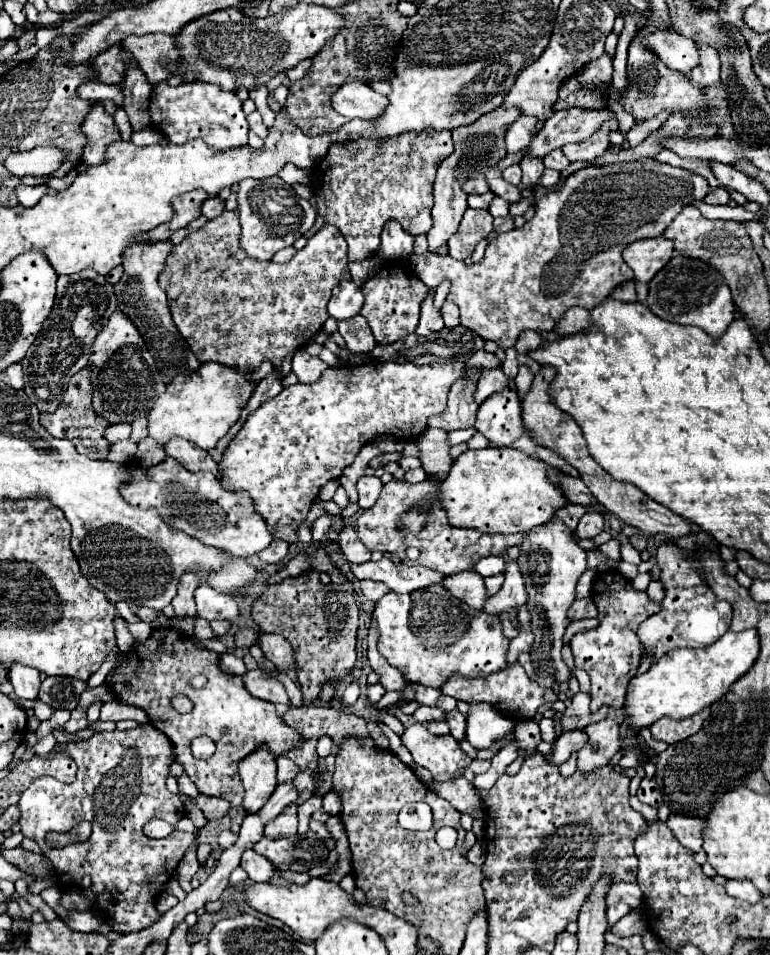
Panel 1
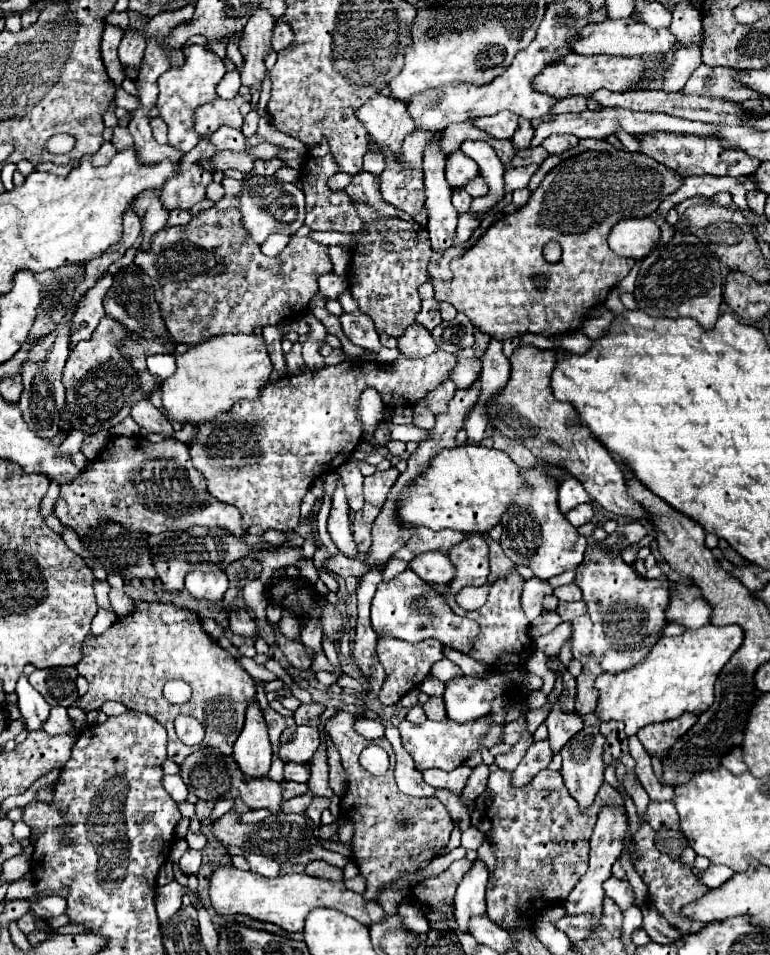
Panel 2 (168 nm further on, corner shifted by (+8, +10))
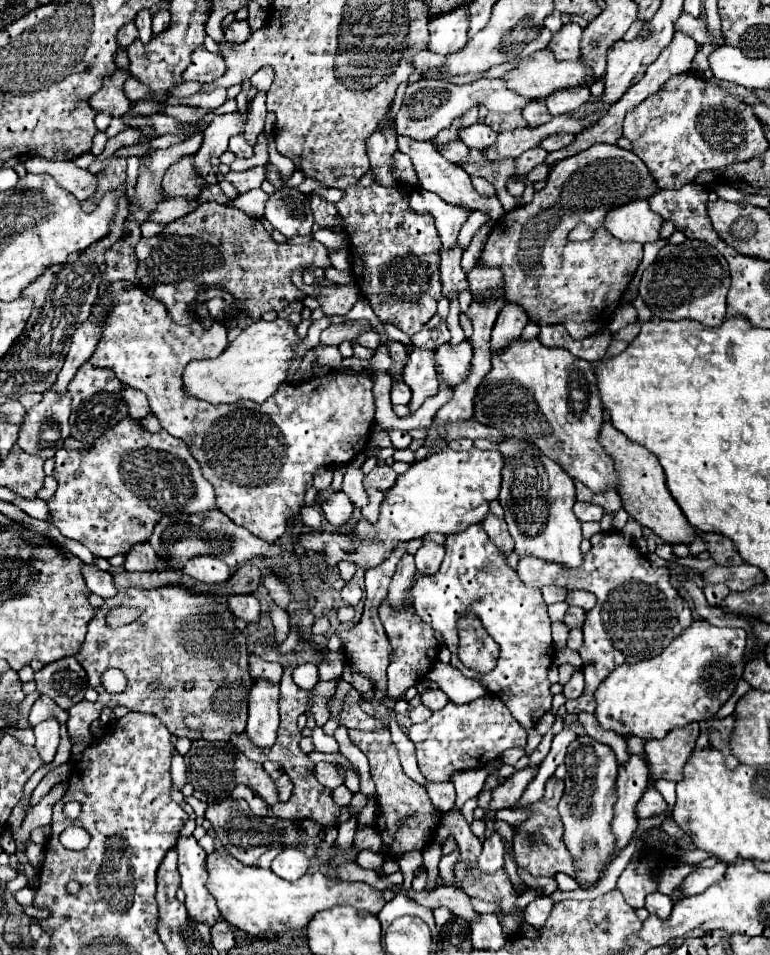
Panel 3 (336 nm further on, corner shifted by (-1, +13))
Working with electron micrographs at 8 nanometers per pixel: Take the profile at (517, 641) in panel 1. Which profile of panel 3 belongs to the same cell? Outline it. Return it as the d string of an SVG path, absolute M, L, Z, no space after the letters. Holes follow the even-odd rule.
M608 533L598 545L592 545L592 549L584 555L584 565L578 567L578 569L562 569L562 565L538 561L536 557L526 557L526 559L520 559L516 571L518 571L518 577L528 587L534 587L534 589L542 589L546 585L559 585L568 591L586 589L586 591L590 591L598 597L596 606L586 612L586 618L582 625L584 645L578 649L580 657L584 659L582 673L586 677L586 687L584 687L584 693L576 701L566 701L566 711L568 713L578 713L580 709L588 711L588 713L594 713L594 709L596 709L594 691L618 665L638 663L638 661L652 659L652 657L660 655L670 645L670 641L676 639L692 623L688 603L670 585L668 567L652 567L650 561L646 557L642 557L640 551L634 545L626 543L620 533Z

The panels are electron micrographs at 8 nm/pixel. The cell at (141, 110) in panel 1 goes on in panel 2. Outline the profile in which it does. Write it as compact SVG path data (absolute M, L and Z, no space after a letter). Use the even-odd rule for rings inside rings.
M127 32L119 44L119 60L123 66L139 70L145 52L145 36L137 32Z

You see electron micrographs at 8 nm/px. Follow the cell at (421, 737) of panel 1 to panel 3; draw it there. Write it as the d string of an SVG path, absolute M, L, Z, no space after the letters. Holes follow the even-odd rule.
M486 695L466 705L448 703L446 709L434 711L428 721L412 725L408 737L416 747L418 767L430 781L448 781L454 771L486 767L488 761L500 757L506 749L526 745L526 731L496 695Z

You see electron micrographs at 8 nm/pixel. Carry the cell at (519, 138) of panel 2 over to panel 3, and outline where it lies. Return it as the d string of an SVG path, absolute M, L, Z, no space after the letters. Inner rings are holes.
M534 101L534 105L528 105L524 111L522 111L528 127L538 127L538 125L544 125L552 119L552 115L548 113L544 101Z

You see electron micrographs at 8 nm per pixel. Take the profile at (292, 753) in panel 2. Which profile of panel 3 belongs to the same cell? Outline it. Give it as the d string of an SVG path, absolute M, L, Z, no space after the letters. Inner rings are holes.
M314 727L312 729L312 743L314 743L314 749L316 751L322 751L322 753L336 753L338 751L338 743L334 737L328 737L322 727Z

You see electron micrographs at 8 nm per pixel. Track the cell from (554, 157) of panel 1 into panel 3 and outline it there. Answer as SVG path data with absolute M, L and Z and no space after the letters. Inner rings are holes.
M534 147L526 153L522 153L516 159L516 173L526 173L526 169L534 169L536 165L546 163L546 155L548 155L548 151L542 149L542 147Z

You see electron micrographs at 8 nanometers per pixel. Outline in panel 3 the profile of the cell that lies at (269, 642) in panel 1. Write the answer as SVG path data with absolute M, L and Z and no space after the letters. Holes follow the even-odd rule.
M232 595L228 599L228 607L232 609L234 617L244 619L246 623L256 623L260 617L260 603L254 595Z

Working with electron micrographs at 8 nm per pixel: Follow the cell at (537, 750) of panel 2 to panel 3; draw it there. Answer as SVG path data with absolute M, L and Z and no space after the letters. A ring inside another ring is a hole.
M538 765L534 767L524 767L520 771L516 771L512 777L508 777L502 785L498 785L494 791L492 791L492 803L490 803L490 815L494 817L494 813L498 809L504 809L504 807L514 807L522 793L526 791L528 783L534 779L534 775L538 773Z

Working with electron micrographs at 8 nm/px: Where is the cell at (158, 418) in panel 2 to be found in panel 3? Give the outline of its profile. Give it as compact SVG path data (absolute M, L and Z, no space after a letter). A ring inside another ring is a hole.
M126 387L124 389L124 401L128 403L128 411L130 411L132 419L144 419L152 413L150 405L148 405L148 397L142 391Z

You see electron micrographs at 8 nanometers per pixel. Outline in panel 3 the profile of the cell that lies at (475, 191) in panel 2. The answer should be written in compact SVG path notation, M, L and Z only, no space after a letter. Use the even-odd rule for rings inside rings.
M472 177L472 185L480 195L494 195L494 185L484 177Z

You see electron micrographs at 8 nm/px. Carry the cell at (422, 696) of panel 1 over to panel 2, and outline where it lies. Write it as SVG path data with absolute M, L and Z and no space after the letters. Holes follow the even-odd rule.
M379 636L377 640L377 656L385 668L385 682L379 690L381 704L397 704L403 694L417 688L431 672L431 666L443 658L443 644L439 640L423 640L419 644L409 644L405 640L397 640L391 636Z

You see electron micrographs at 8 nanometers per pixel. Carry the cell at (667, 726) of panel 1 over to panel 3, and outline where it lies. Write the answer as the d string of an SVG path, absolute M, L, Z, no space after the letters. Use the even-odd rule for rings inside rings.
M690 723L682 729L672 729L664 739L644 741L646 757L650 763L650 773L658 779L668 779L678 783L682 779L682 769L690 759L692 749L698 739L698 723Z

